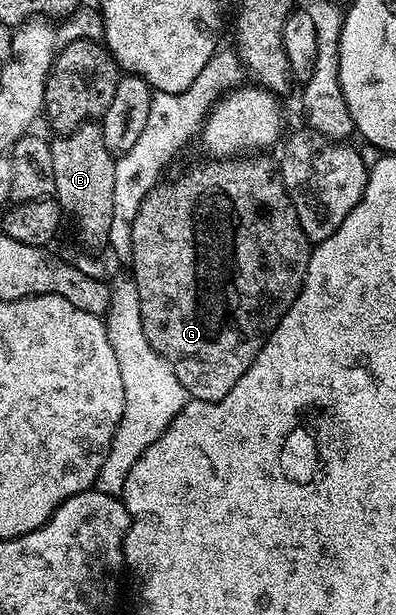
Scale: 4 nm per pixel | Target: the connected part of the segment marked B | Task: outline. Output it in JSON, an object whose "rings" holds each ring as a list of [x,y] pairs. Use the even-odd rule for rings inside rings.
{"rings":[[[86,121],[71,133],[56,136],[51,141],[53,155],[54,196],[68,214],[75,216],[79,237],[91,251],[108,244],[113,223],[113,185],[116,158],[105,143],[102,124]],[[71,212],[71,213],[70,213]]]}

